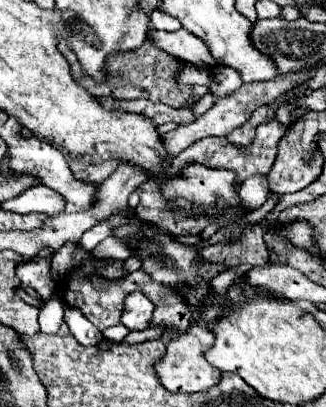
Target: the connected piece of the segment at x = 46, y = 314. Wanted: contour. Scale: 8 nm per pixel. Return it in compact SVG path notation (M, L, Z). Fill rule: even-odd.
M51 298L39 310L39 326L45 334L57 334L63 324L63 302L59 298Z

